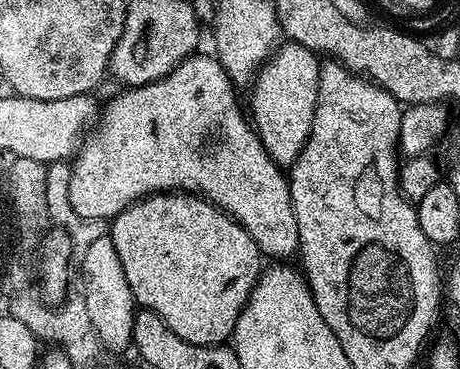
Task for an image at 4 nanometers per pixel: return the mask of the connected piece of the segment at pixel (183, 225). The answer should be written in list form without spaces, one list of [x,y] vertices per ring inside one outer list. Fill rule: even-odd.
[[[174,191],[172,193],[154,193],[151,197],[142,197],[134,205],[129,205],[123,210],[118,217],[112,218],[111,226],[113,229],[108,230],[109,237],[114,241],[116,254],[123,265],[123,272],[127,277],[131,295],[134,296],[136,304],[143,309],[155,311],[179,335],[179,339],[187,339],[187,343],[199,343],[200,345],[219,345],[228,342],[233,336],[233,328],[239,319],[239,315],[245,310],[245,305],[249,301],[251,291],[255,287],[258,277],[263,272],[263,254],[261,249],[255,243],[255,239],[247,230],[236,221],[234,217],[223,212],[217,205],[212,205],[204,197],[198,197],[196,193],[183,193]]]

